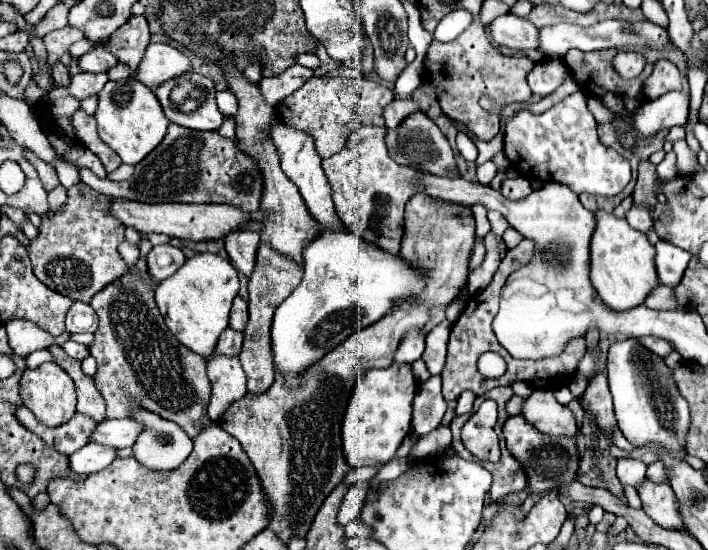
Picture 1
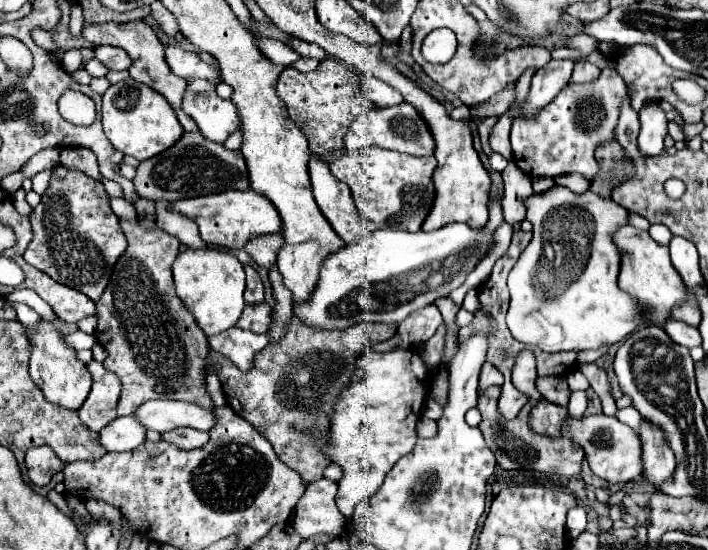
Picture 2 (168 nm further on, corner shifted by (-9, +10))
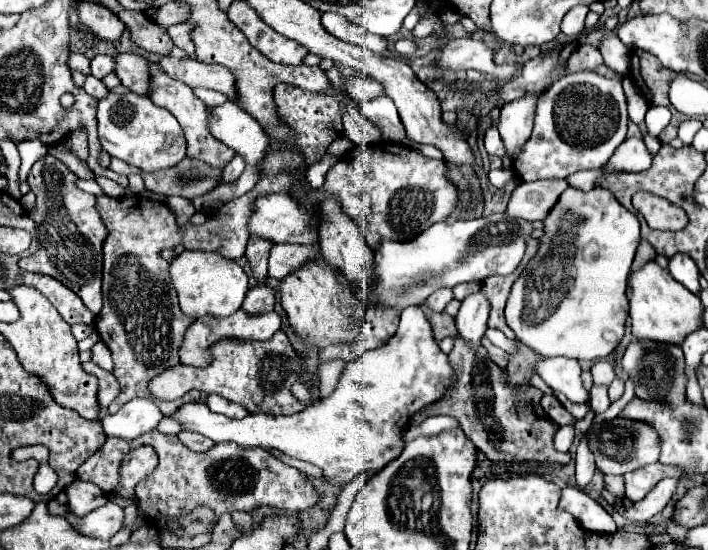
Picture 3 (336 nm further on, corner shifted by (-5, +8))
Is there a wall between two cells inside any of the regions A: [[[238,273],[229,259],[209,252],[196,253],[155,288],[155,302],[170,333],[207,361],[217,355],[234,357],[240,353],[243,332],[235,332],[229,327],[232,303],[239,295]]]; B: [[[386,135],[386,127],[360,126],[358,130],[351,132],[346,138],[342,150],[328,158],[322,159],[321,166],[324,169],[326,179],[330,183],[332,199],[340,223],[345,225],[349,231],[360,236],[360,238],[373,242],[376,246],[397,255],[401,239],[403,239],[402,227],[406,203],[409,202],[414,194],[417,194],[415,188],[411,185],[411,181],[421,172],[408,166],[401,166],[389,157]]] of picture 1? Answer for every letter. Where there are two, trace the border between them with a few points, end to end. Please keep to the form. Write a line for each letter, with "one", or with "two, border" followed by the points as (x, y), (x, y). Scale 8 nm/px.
A: two, border (228, 327), (217, 338), (213, 351), (206, 358)
B: one

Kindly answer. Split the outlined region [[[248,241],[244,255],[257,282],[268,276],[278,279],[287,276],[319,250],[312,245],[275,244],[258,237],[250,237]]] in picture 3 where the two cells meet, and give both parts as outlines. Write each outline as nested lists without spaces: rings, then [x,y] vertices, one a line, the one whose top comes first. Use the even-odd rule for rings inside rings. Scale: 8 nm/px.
[[[250,237],[248,241],[245,258],[251,268],[253,278],[257,282],[263,282],[268,277],[268,253],[274,243],[258,237]]]
[[[273,244],[268,253],[268,276],[281,279],[301,267],[319,248],[312,245]]]

